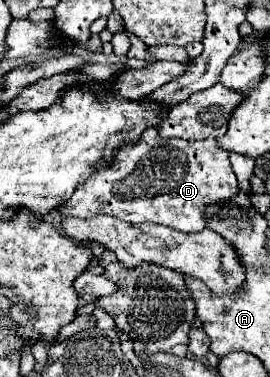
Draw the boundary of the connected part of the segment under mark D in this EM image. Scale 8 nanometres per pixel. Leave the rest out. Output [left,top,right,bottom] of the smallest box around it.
[57,128,237,232]

